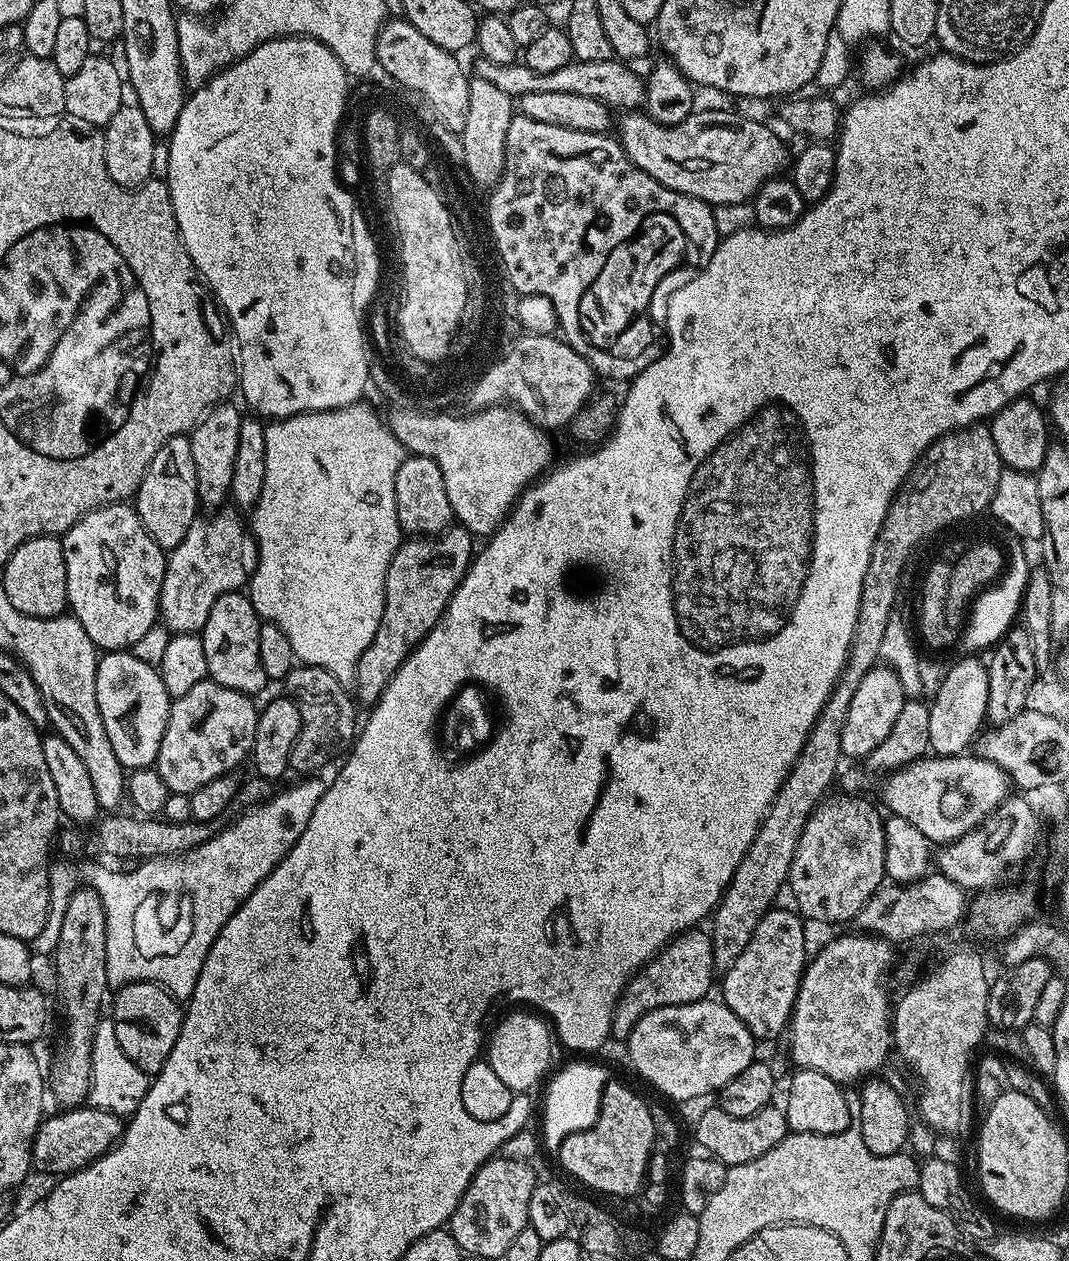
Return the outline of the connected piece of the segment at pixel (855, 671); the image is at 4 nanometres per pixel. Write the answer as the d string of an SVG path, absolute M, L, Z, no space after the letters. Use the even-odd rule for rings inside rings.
M977 422L956 432L947 432L934 441L920 455L920 461L913 468L911 476L897 492L870 554L870 566L862 584L858 626L848 651L848 665L842 670L832 697L822 706L822 714L818 714L802 746L802 754L784 779L770 810L760 823L758 834L754 834L754 842L750 842L750 850L734 870L732 883L711 917L710 935L717 973L728 972L730 966L738 962L742 950L750 946L750 938L754 938L754 930L758 930L758 922L762 922L764 915L777 903L776 895L780 887L783 889L787 885L790 862L794 862L798 838L802 838L806 822L821 800L829 795L828 787L835 780L837 783L841 771L840 760L844 756L842 726L846 726L846 714L850 714L850 698L854 698L854 690L858 690L862 678L866 678L868 671L877 667L880 660L886 622L890 622L897 611L896 595L903 567L916 556L916 547L927 536L959 520L968 520L979 512L987 513L994 498L994 490L998 490L1001 471L1000 455L998 446L994 446L992 429L987 423Z

